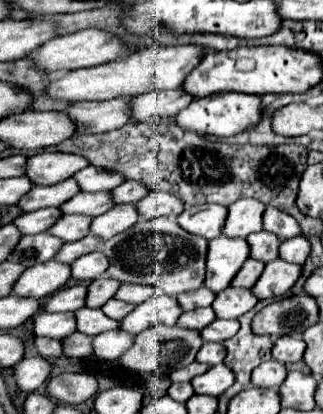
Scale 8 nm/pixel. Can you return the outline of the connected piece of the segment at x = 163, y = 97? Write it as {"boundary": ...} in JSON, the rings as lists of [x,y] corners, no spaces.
{"boundary":[[[182,90],[142,94],[142,96],[136,96],[136,98],[130,100],[132,120],[142,122],[142,120],[148,120],[152,116],[156,116],[156,118],[174,118],[192,100],[194,100],[194,96],[190,96]]]}

